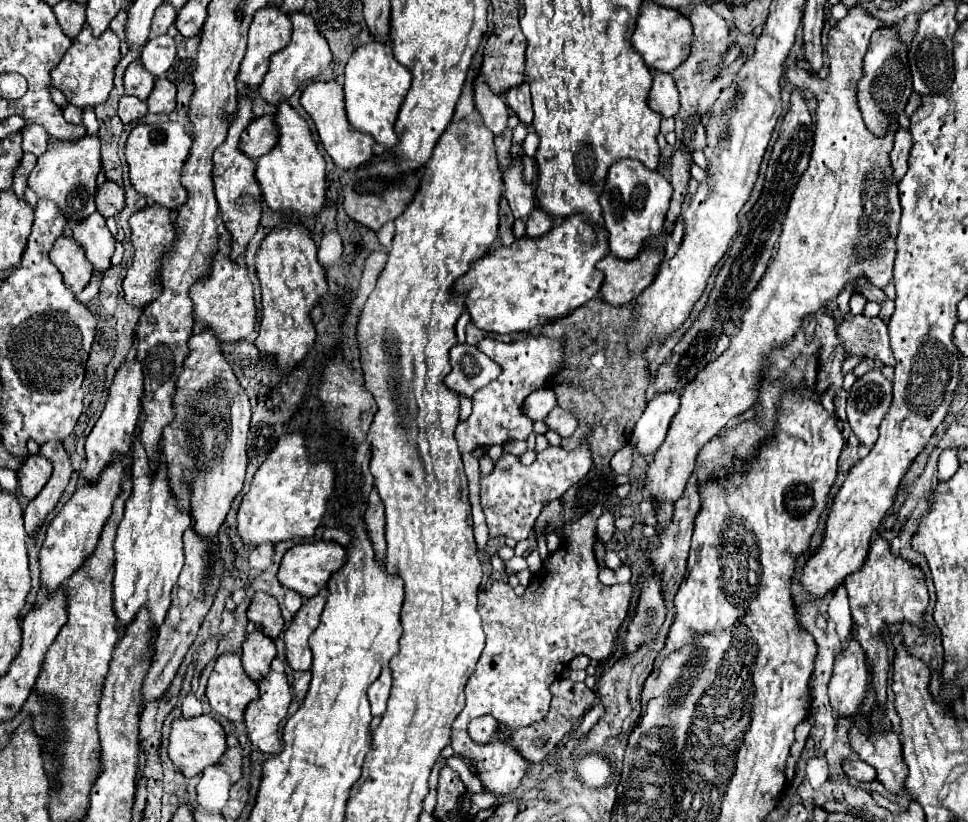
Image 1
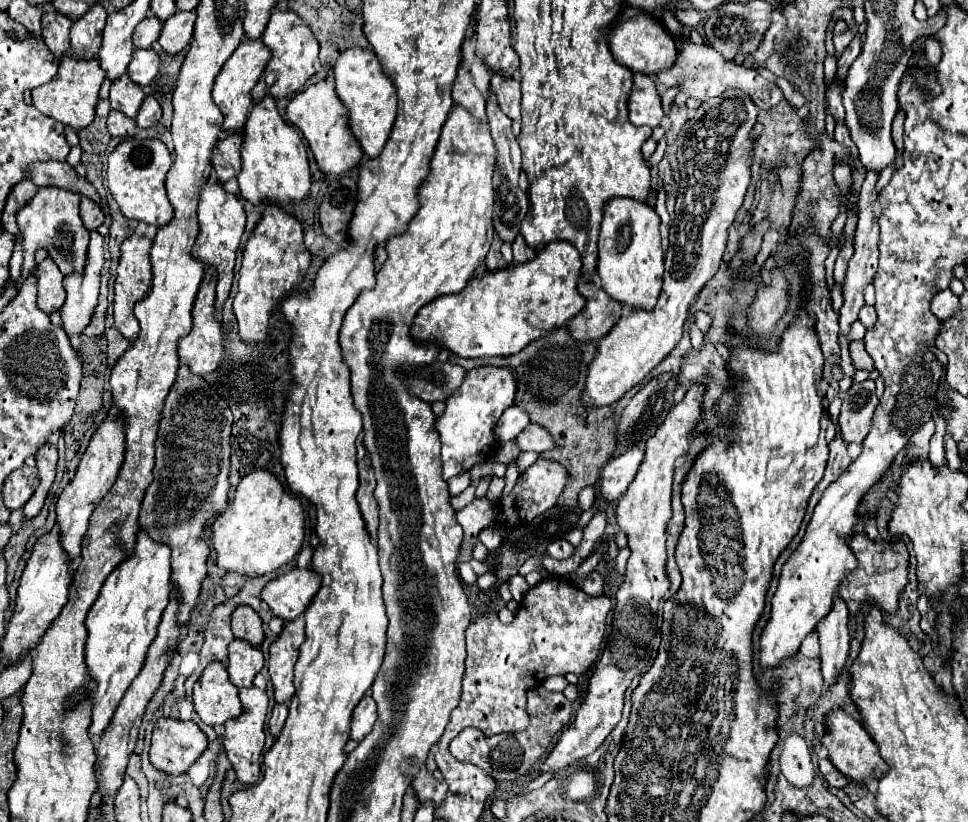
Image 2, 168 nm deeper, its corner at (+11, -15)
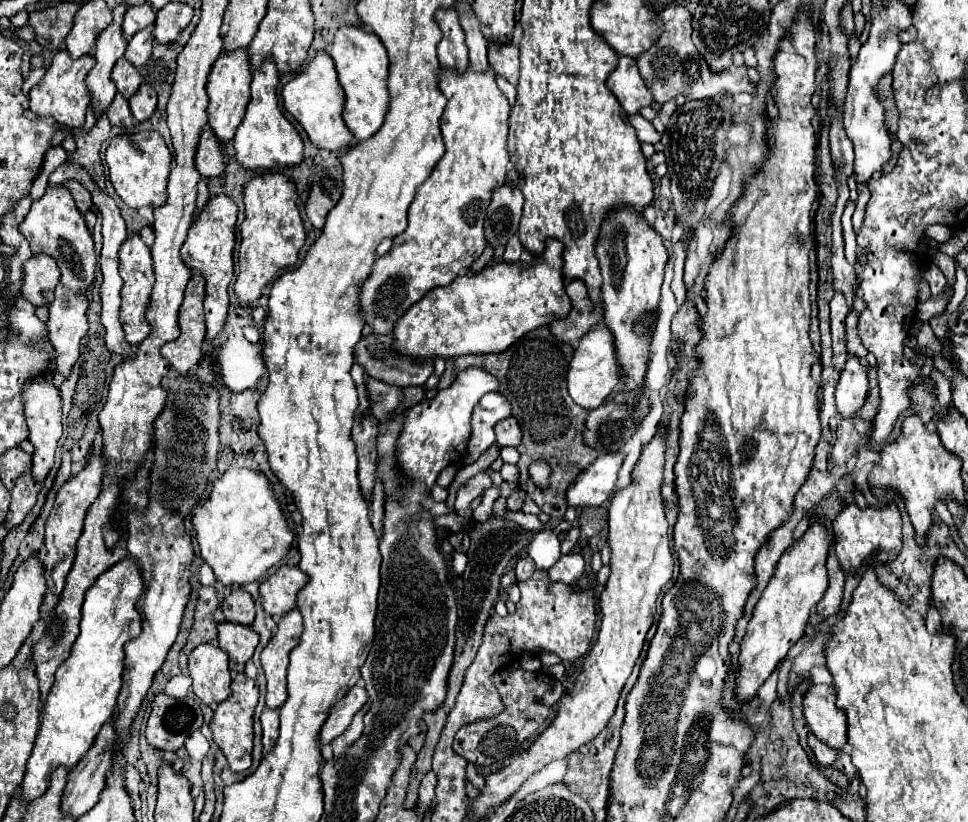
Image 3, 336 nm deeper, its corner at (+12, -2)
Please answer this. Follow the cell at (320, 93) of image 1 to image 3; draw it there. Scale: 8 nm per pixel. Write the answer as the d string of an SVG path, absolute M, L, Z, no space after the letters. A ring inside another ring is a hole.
M319 50L317 56L309 62L309 66L283 86L281 96L283 96L285 110L305 128L309 140L317 148L339 152L343 148L349 148L349 144L353 144L353 134L349 132L341 116L345 104L345 92L337 82L335 64L327 52Z

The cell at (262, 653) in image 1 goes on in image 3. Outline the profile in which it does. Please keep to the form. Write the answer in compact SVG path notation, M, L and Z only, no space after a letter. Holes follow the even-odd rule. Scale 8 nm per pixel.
M219 622L217 640L219 640L219 646L229 656L229 668L233 672L243 672L245 662L253 656L259 644L259 634L253 628L243 624Z

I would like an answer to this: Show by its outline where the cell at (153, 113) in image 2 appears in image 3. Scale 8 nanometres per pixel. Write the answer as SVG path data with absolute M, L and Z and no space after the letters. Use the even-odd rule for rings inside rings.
M141 84L139 90L133 94L133 98L129 98L129 106L131 106L133 116L139 122L143 122L143 120L147 120L155 112L157 92L149 84Z

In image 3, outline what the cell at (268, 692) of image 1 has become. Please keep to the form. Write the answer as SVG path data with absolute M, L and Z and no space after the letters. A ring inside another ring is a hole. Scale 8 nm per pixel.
M235 674L231 682L233 694L223 700L211 718L211 732L213 732L213 742L221 748L225 754L229 766L233 772L245 772L251 768L251 750L253 750L253 710L259 700L259 684L257 680L247 678L245 674Z

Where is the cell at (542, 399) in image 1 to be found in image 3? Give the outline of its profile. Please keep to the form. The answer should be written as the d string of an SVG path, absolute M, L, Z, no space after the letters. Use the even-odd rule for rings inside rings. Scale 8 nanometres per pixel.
M485 394L479 400L479 406L475 406L471 414L471 442L467 444L467 456L465 464L473 464L481 452L491 448L495 444L495 422L511 416L511 406L509 402L499 394Z

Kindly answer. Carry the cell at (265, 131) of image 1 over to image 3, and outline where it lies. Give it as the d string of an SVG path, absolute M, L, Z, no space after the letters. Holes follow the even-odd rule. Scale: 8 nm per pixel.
M203 126L201 136L199 136L199 144L197 144L197 154L195 154L195 168L197 168L197 172L201 176L205 176L205 178L219 176L225 170L223 156L225 156L225 152L217 144L217 140L213 138L211 128Z

